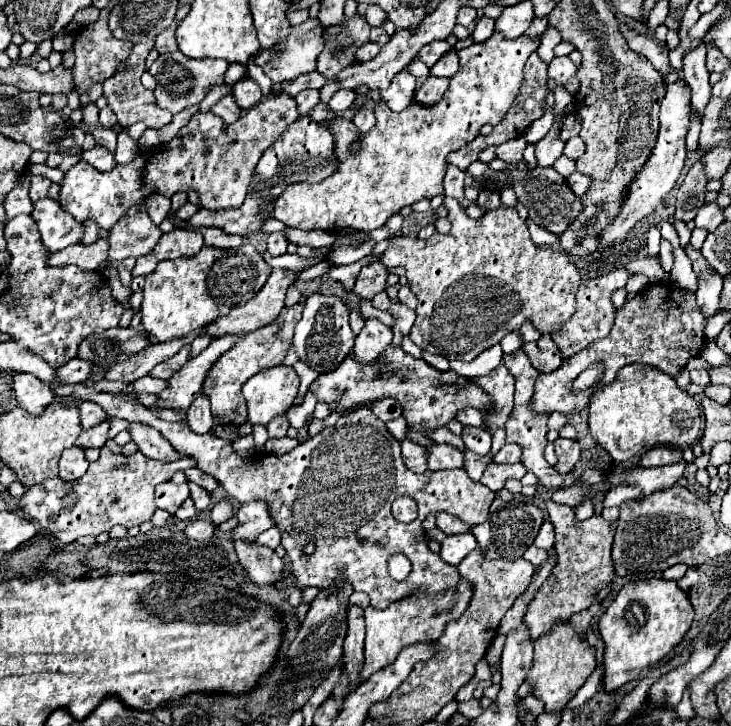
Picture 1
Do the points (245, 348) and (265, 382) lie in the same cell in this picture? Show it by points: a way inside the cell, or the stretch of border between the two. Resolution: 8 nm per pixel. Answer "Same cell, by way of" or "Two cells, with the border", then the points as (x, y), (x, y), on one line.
Two cells, with the border (249, 421), (247, 403), (242, 393), (242, 387), (250, 377), (260, 374), (260, 371), (283, 364)

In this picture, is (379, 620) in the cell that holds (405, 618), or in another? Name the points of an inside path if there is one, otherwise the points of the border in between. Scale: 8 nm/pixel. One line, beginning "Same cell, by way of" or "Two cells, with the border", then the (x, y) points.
Same cell, by way of (392, 615)

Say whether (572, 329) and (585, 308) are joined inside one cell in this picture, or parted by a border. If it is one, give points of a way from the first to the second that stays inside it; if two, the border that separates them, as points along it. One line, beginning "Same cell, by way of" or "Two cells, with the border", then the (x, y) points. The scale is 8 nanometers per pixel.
Same cell, by way of (576, 319)

